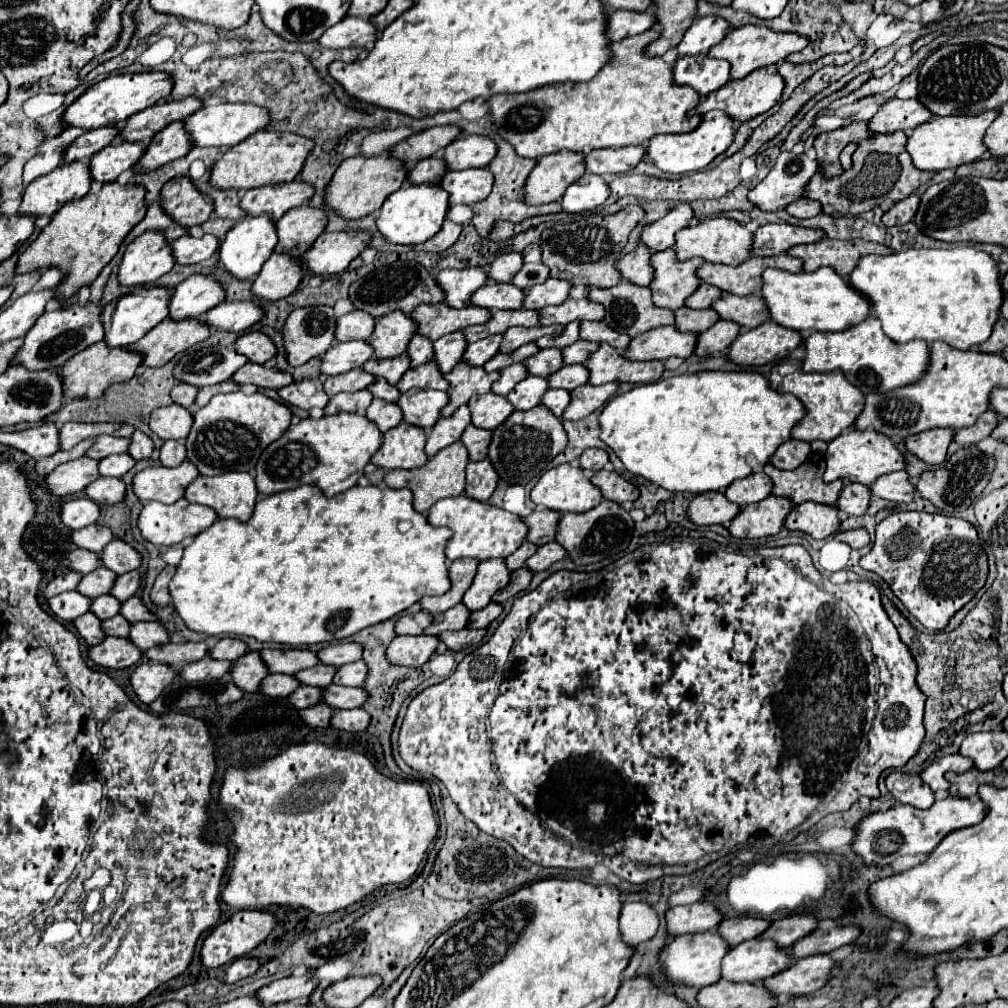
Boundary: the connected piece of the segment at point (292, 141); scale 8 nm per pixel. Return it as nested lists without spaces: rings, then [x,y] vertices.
[[[259,131],[257,135],[247,137],[239,145],[231,147],[211,171],[211,185],[219,189],[255,189],[273,183],[289,183],[293,181],[301,169],[305,159],[309,157],[315,141],[295,135],[295,133],[279,133],[279,131]]]

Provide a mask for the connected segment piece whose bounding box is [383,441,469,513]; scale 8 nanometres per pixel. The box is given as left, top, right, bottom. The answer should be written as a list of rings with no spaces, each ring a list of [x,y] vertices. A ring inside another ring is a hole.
[[[457,443],[441,449],[435,457],[431,457],[431,461],[427,461],[423,467],[417,467],[417,469],[393,469],[393,471],[387,471],[383,481],[387,487],[391,489],[401,489],[401,487],[407,487],[411,493],[413,493],[413,509],[417,509],[419,513],[427,513],[429,507],[433,503],[437,503],[439,499],[445,499],[445,497],[457,497],[465,491],[465,467],[467,467],[467,451]]]

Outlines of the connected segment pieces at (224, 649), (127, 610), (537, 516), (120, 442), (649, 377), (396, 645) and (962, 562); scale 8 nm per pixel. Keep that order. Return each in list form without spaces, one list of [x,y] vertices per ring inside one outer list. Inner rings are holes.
[[[231,637],[221,639],[213,649],[209,649],[209,657],[211,657],[211,659],[219,659],[219,661],[221,661],[221,659],[233,661],[235,657],[239,657],[239,655],[243,655],[243,653],[247,653],[245,643],[239,641],[239,639],[231,639]]]
[[[129,597],[127,601],[123,601],[119,613],[121,613],[129,623],[145,621],[145,619],[155,619],[155,617],[145,609],[145,605],[141,603],[139,597]]]
[[[551,509],[545,511],[533,511],[527,517],[521,517],[521,521],[527,525],[527,541],[533,545],[545,545],[555,539],[555,525],[559,523],[557,513],[551,513]]]
[[[99,435],[95,439],[95,443],[91,445],[91,449],[85,453],[91,459],[103,459],[115,453],[125,453],[127,451],[127,441],[129,439],[121,439],[121,437],[111,437],[111,435]]]
[[[601,343],[595,353],[585,361],[591,385],[605,383],[653,383],[663,373],[661,361],[627,361],[617,349]]]
[[[403,635],[403,637],[395,637],[387,645],[385,657],[391,665],[421,667],[431,659],[437,645],[439,645],[439,639],[431,635],[417,635],[417,637]]]
[[[901,511],[883,519],[877,525],[873,549],[859,559],[859,565],[877,573],[929,631],[943,631],[949,619],[977,595],[989,575],[977,529],[965,519],[925,511]]]

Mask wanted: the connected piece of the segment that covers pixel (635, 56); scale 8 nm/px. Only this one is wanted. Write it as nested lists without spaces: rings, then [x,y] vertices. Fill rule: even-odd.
[[[659,31],[627,37],[611,45],[613,61],[587,83],[545,85],[527,93],[499,93],[489,99],[495,127],[511,141],[521,157],[537,159],[561,149],[589,153],[605,147],[647,143],[659,133],[689,133],[699,127],[701,115],[691,115],[699,93],[687,85],[675,85],[673,65],[661,57],[649,57],[645,47],[659,39]]]

